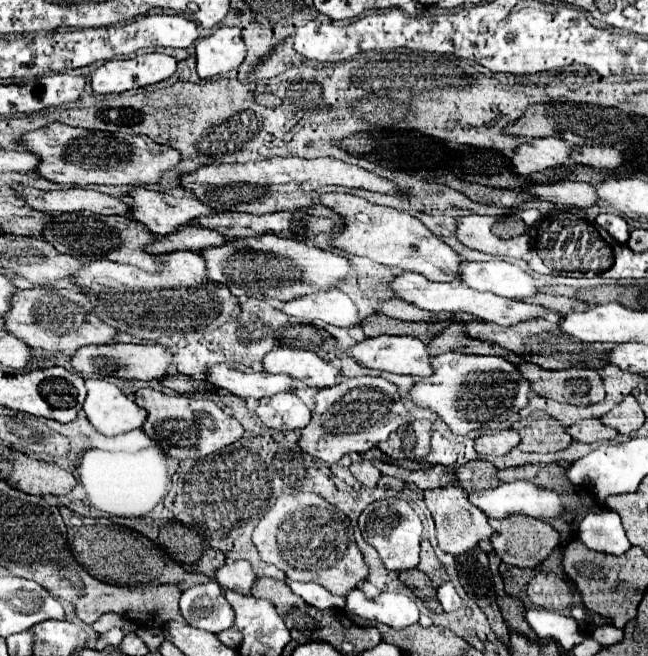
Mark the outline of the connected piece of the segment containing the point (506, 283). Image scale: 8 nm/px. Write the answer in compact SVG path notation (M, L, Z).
M495 260L495 262L461 262L459 280L479 292L493 292L503 298L527 298L537 294L533 276L519 266Z

